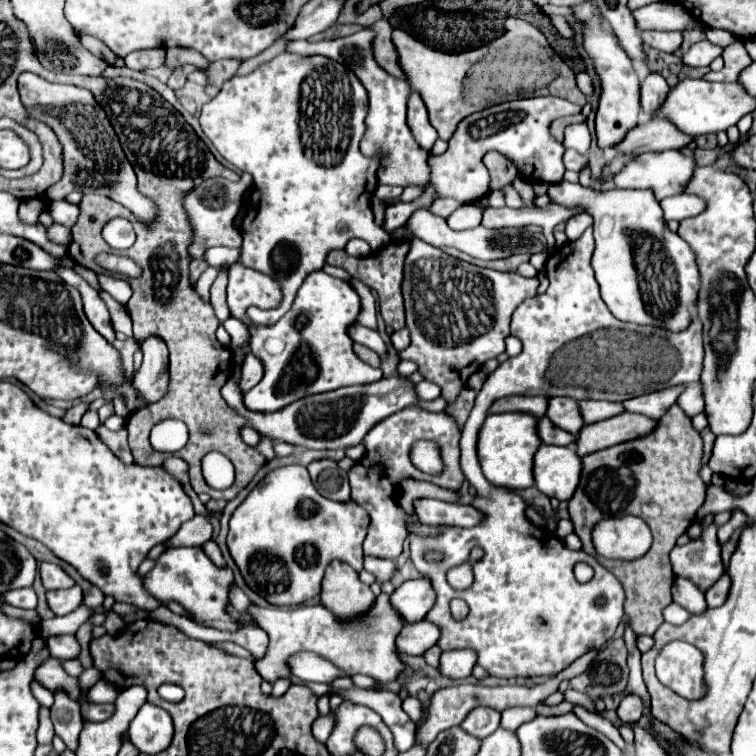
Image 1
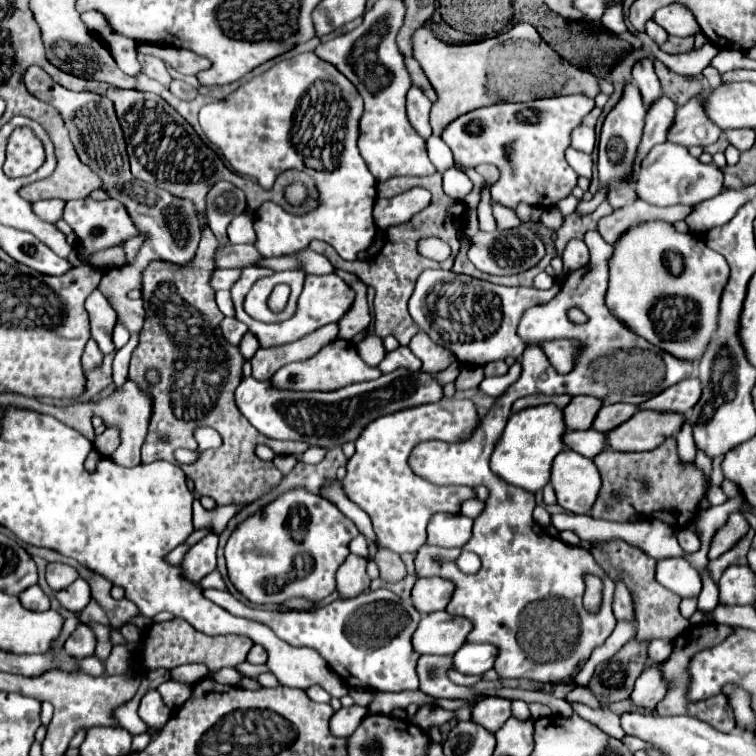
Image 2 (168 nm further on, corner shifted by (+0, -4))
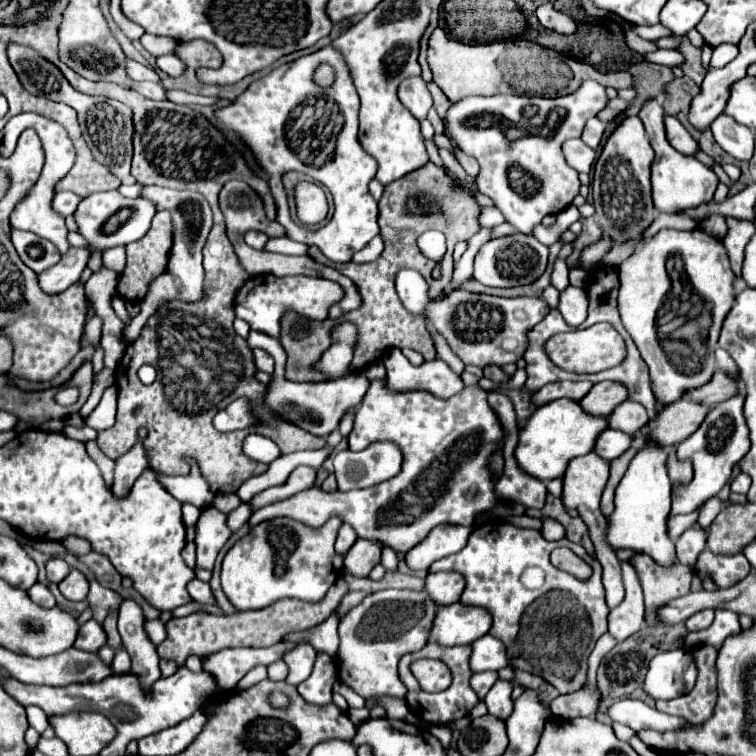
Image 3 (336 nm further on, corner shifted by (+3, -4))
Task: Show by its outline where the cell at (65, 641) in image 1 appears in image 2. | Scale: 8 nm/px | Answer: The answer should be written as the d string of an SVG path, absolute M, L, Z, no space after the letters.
M80 623L80 625L76 627L76 631L66 639L62 651L68 653L70 657L84 659L84 657L94 655L94 647L96 647L94 633L90 631L90 627L86 627L84 623Z

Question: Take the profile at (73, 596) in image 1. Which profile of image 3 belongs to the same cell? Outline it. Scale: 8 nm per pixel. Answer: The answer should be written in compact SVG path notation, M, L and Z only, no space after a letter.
M71 569L69 575L59 583L59 591L71 601L83 601L89 593L89 581L77 569Z

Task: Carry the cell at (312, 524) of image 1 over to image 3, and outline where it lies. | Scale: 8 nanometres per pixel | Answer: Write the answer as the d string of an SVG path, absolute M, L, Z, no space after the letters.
M285 517L259 523L225 555L221 569L223 593L237 611L265 609L287 597L307 603L321 601L343 571L343 557L333 549L339 527L341 519L337 517L329 519L319 529L305 527Z

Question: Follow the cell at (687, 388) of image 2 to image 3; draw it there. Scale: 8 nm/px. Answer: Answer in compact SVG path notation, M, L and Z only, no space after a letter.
M719 369L707 385L693 389L693 393L687 393L687 399L699 401L705 405L717 405L721 401L727 401L729 397L735 397L739 391L741 391L739 379L731 377L729 373L723 373L723 369Z

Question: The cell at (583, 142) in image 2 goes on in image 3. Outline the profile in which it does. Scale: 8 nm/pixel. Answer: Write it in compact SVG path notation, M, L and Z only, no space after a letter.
M593 117L593 119L589 119L589 121L587 121L587 125L585 125L585 131L583 131L581 139L583 139L589 147L597 149L597 147L599 147L599 143L601 143L601 139L603 139L605 129L607 129L607 123L603 123L603 121L599 121L597 117Z

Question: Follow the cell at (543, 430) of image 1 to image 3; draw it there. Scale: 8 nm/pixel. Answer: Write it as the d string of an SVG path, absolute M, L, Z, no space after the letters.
M607 429L599 435L597 443L595 443L595 451L597 455L601 455L605 461L613 461L617 457L621 457L621 453L625 453L633 443L633 437L617 431L617 429Z

